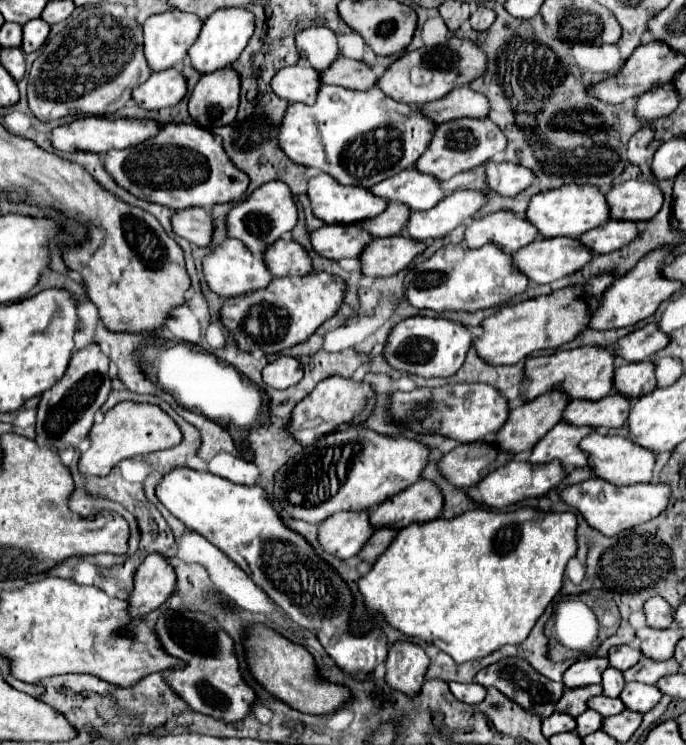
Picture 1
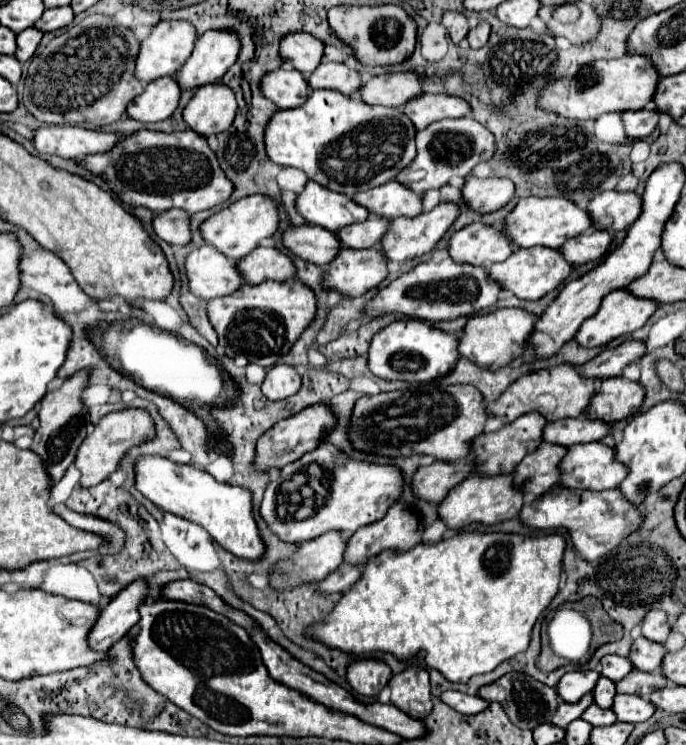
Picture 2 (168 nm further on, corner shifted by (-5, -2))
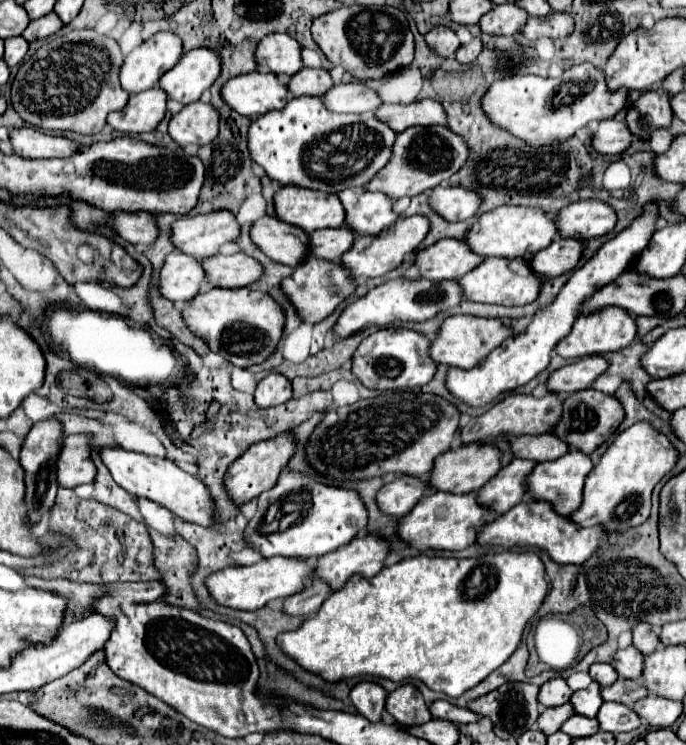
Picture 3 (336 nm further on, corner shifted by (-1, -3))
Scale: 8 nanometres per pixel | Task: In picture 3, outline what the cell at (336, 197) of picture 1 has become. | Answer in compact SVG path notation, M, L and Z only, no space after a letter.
M282 187L274 195L278 219L292 223L306 233L314 233L326 227L342 227L342 203L338 195L326 195L324 191L310 191L304 187Z

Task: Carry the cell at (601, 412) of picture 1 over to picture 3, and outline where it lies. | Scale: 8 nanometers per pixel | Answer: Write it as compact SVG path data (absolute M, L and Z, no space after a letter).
M542 433L542 435L520 435L512 441L514 457L532 459L532 461L552 461L568 453L572 447L568 443L562 443L558 435L554 433Z

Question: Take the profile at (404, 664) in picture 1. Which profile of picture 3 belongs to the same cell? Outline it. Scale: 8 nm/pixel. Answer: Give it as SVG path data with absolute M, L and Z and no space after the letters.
M400 685L386 697L386 711L402 725L422 725L432 719L422 693L412 685Z

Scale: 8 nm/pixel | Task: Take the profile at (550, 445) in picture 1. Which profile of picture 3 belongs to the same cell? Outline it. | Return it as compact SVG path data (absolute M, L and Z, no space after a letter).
M512 459L510 465L502 467L498 475L480 489L478 501L500 513L506 513L510 507L528 497L526 479L532 467L536 467L536 463L530 463L530 459Z

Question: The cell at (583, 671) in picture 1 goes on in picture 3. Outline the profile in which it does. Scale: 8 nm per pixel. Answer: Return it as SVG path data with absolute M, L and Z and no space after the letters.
M556 677L556 679L550 679L548 683L544 683L540 687L540 695L538 695L538 701L546 707L558 707L558 705L564 705L570 701L570 695L574 691L570 689L570 685L566 683L566 679L562 677Z

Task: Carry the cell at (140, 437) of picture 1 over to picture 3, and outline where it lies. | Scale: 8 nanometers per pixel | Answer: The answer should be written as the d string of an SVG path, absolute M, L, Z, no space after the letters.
M68 435L58 459L58 483L70 489L84 483L94 483L96 467L90 455L90 435Z

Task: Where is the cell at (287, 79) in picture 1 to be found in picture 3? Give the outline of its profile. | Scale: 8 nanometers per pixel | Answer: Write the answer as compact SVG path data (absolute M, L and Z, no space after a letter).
M254 71L230 79L222 87L224 101L238 113L260 117L272 109L286 107L290 99L288 85L270 71Z

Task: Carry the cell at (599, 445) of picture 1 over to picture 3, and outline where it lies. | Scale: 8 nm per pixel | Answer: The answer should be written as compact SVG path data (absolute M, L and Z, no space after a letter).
M576 449L562 455L562 459L554 459L550 463L538 463L526 481L526 485L530 489L530 497L550 501L560 515L572 515L572 511L576 511L582 505L584 479L592 471L592 467L594 467L594 463L590 461L590 457Z

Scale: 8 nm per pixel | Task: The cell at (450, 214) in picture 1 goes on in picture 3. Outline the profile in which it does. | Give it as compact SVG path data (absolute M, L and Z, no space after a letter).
M412 215L412 217L398 219L392 227L388 227L386 231L380 231L378 235L360 235L354 241L354 247L342 257L342 263L350 269L350 273L356 281L362 281L366 277L384 275L384 273L400 267L404 257L408 253L412 253L424 241L428 231L430 231L430 219L424 215Z

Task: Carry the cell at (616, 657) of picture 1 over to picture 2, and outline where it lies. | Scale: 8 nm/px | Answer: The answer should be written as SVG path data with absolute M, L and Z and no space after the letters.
M604 656L600 660L600 676L610 678L612 682L622 680L626 674L630 674L630 670L632 670L630 662L622 656Z

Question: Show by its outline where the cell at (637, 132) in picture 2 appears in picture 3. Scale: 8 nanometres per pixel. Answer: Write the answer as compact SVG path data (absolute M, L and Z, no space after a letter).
M606 119L600 121L600 129L594 135L594 149L604 155L620 155L630 147L632 139L634 135L630 135L626 121Z

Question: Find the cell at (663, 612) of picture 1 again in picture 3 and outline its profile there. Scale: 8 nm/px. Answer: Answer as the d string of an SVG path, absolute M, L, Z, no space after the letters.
M640 621L632 629L632 635L634 635L634 647L640 649L644 655L650 655L650 653L654 653L660 647L658 633L648 623L644 623L644 621Z

